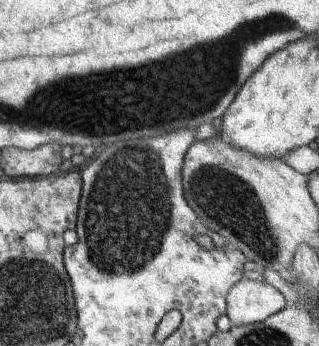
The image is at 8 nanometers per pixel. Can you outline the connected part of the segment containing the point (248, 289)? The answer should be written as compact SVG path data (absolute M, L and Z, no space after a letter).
M242 278L228 292L226 313L232 326L243 326L264 321L287 305L277 287L265 281Z

